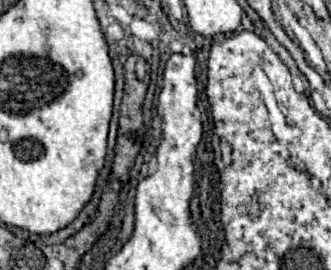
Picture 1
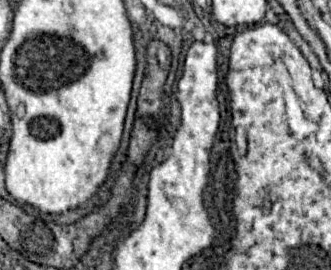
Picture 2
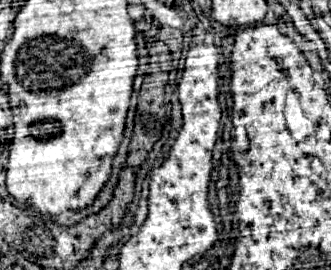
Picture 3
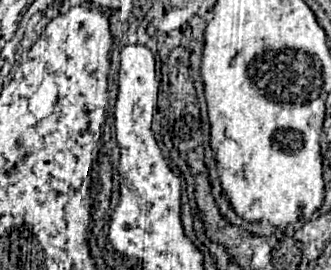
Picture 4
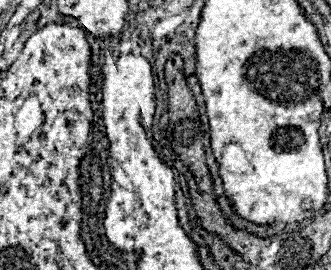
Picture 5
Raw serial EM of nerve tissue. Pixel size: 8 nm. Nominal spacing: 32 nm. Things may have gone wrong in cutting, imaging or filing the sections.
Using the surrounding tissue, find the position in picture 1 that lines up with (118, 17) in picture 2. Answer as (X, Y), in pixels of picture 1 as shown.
(95, 35)

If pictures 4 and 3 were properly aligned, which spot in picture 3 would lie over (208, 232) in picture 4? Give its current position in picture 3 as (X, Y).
(120, 227)

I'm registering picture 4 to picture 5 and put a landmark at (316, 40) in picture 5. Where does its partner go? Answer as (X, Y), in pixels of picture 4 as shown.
(321, 45)

